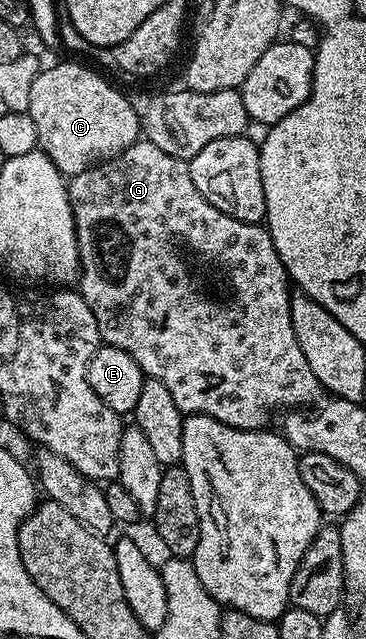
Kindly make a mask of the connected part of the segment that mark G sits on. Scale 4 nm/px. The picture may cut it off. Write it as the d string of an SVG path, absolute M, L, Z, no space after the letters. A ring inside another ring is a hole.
M146 140L134 142L129 148L125 148L125 152L110 158L108 162L100 162L97 166L90 166L85 172L70 175L67 191L73 208L79 249L77 290L82 294L85 304L89 304L93 316L97 316L100 339L108 346L121 348L121 352L129 352L129 356L137 360L146 377L161 380L161 384L169 388L169 396L173 396L177 408L183 415L204 414L213 416L213 420L221 420L221 424L229 424L238 430L261 430L268 425L267 421L270 420L274 410L283 412L288 408L307 408L320 397L318 394L321 394L321 387L317 376L313 376L313 368L309 368L309 360L305 360L305 352L301 352L301 344L297 344L297 335L293 332L293 316L290 315L293 283L287 277L285 264L281 264L281 256L277 256L277 248L266 225L242 222L233 216L225 216L225 212L213 208L213 204L209 204L209 200L205 200L205 196L197 192L197 184L193 184L190 165L177 156L169 156L169 152L157 148L157 144ZM182 246L192 250L205 265L216 266L221 273L227 274L227 306L214 302L209 295L199 291L194 276L187 271Z

